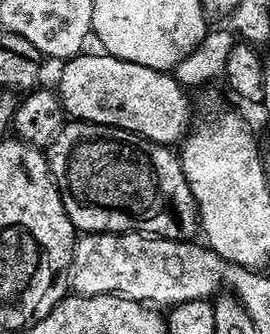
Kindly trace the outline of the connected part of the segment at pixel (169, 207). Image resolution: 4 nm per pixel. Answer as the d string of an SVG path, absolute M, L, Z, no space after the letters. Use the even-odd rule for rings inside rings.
M73 120L62 124L57 137L49 143L47 159L49 173L57 183L67 218L71 218L78 233L143 232L147 236L159 236L162 240L188 241L198 235L196 200L184 177L178 153L172 147L156 144L122 128Z

